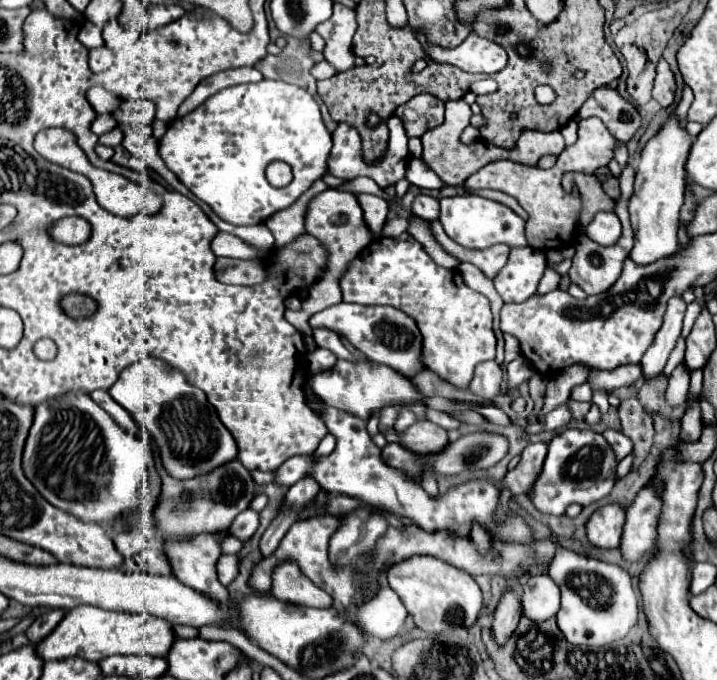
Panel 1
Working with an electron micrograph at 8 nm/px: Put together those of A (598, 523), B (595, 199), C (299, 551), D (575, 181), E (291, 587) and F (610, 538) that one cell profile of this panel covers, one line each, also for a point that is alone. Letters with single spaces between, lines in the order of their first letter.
A F
B D
C
E

